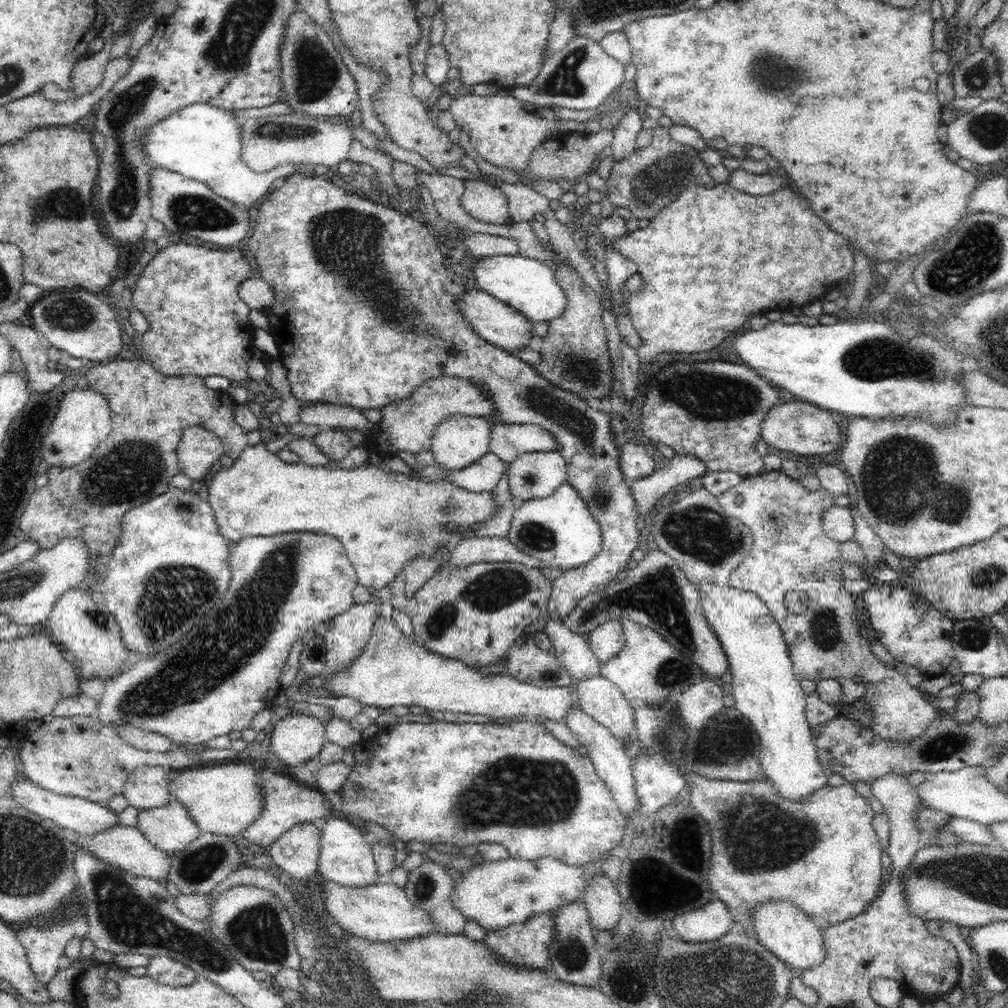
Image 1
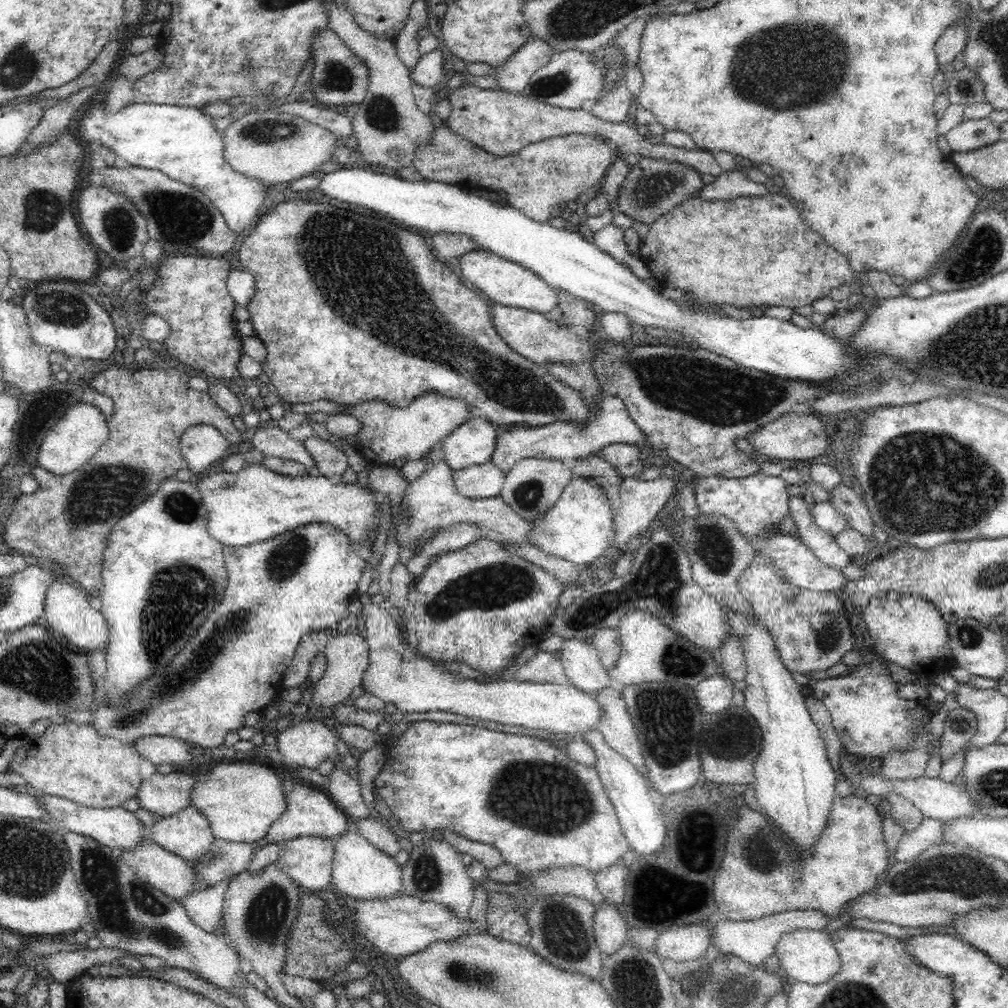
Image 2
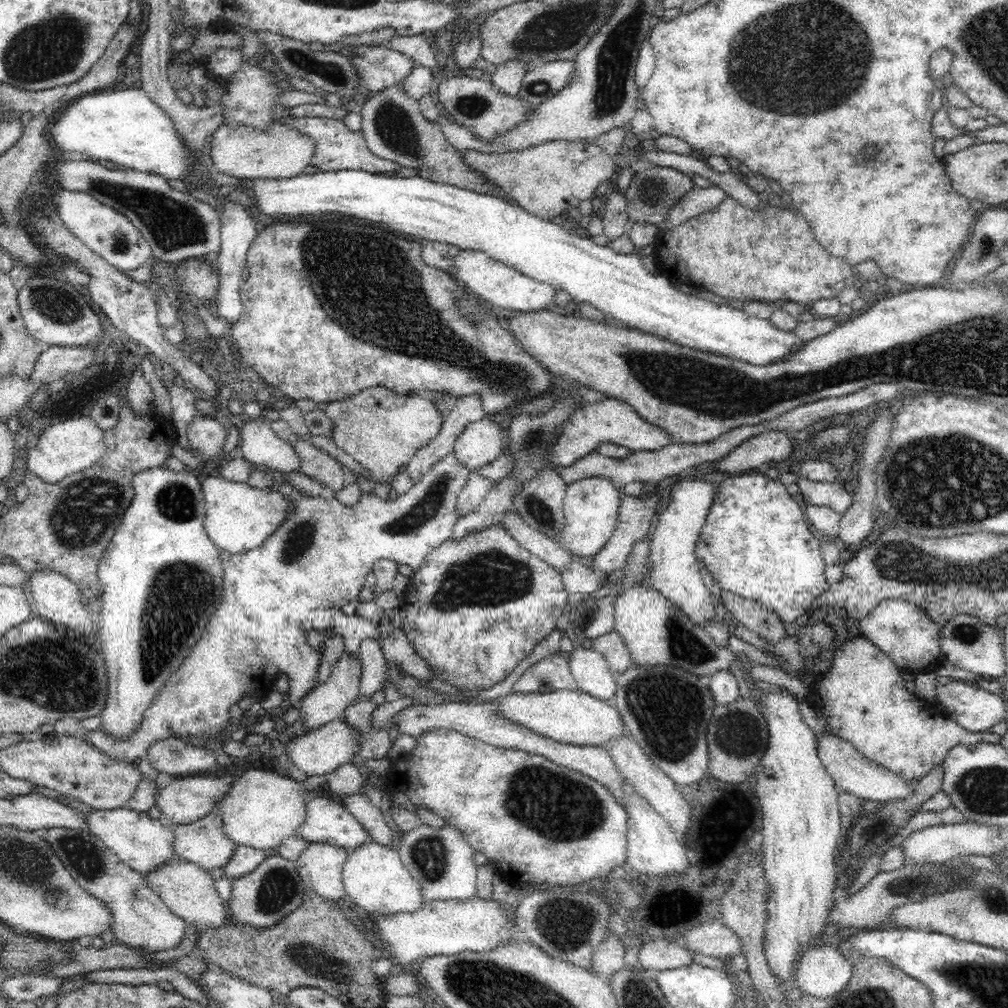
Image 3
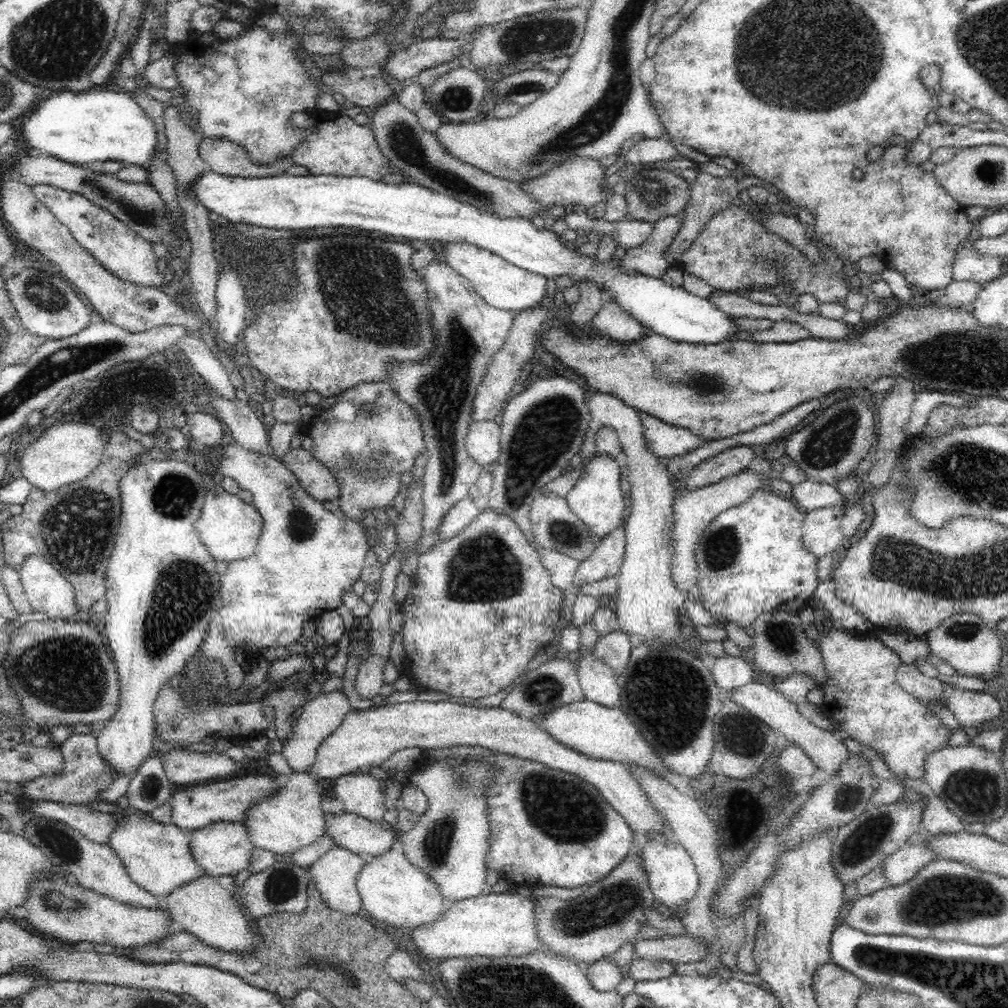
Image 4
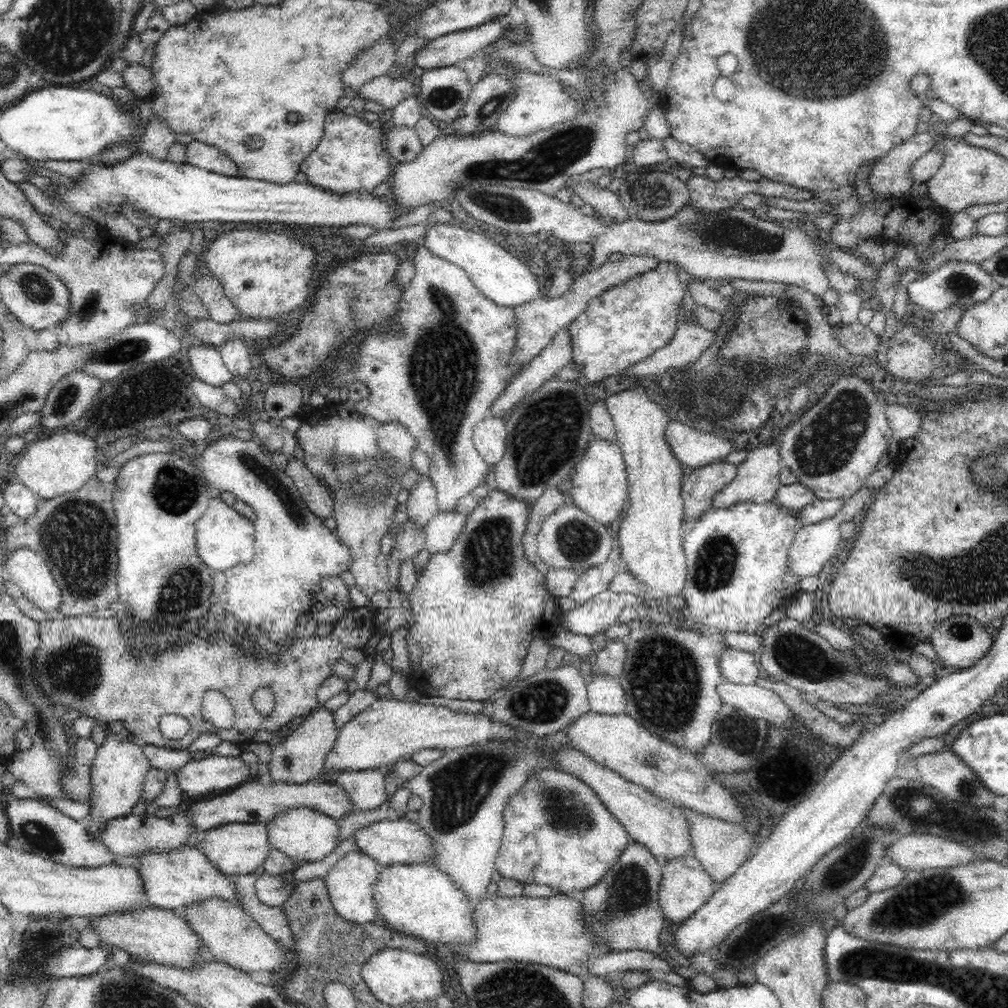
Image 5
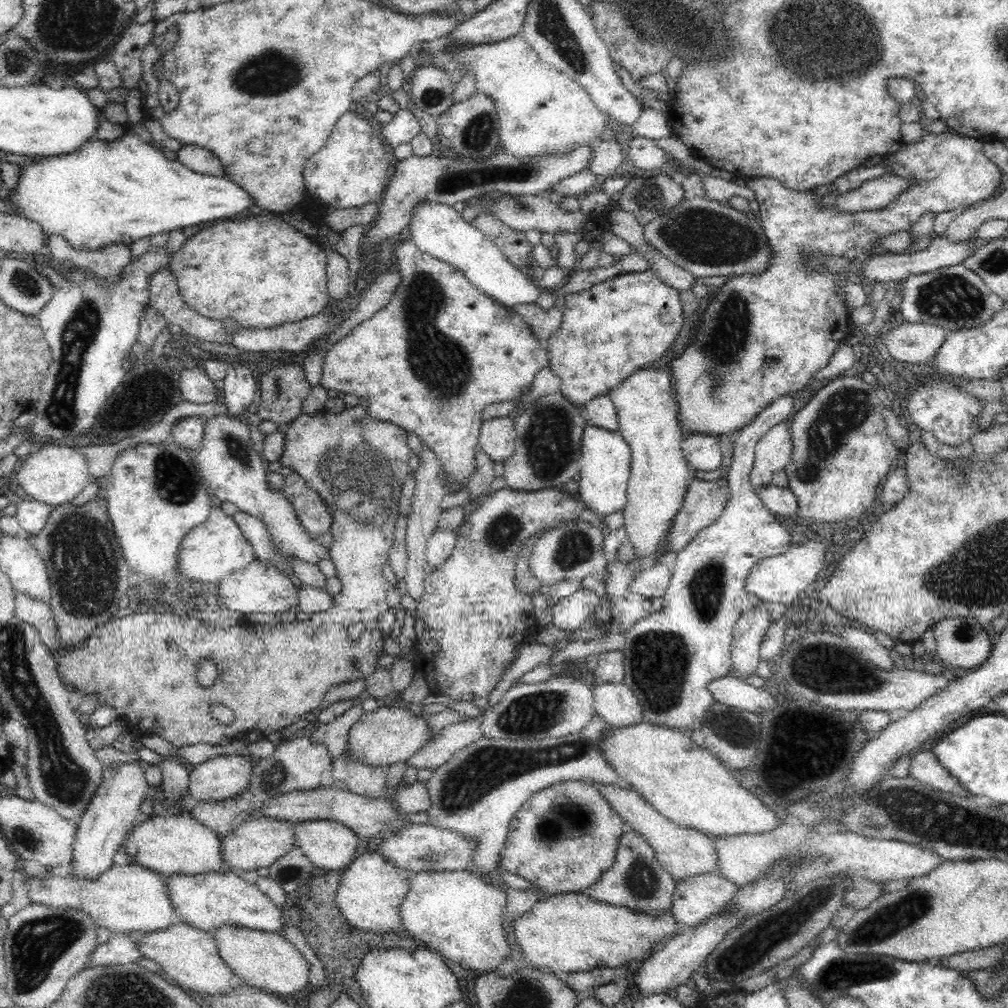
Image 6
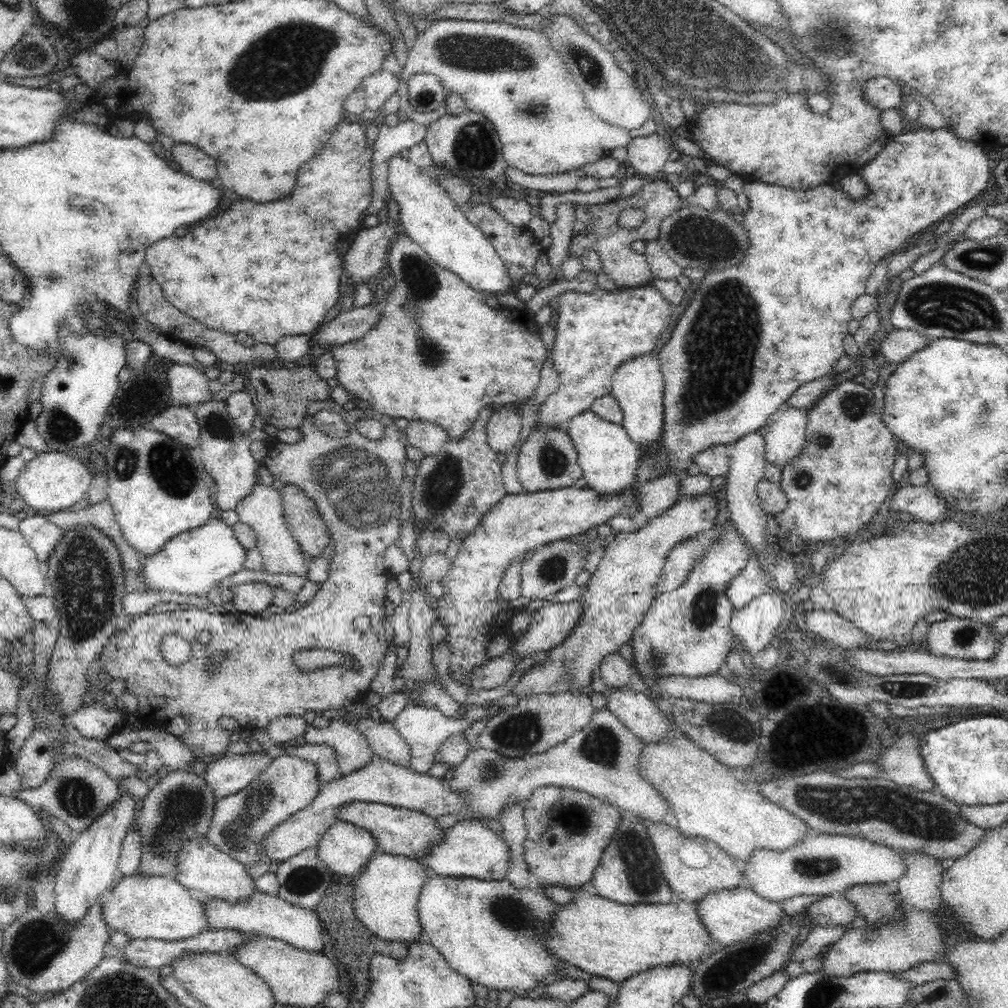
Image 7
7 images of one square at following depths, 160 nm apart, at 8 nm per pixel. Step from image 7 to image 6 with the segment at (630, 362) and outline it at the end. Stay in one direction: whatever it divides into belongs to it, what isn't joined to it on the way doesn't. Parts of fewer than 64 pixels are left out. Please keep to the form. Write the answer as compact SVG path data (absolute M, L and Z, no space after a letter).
M650 366L638 368L630 376L608 392L619 416L619 432L631 448L630 478L627 484L627 498L622 510L625 532L635 548L635 556L649 563L658 561L658 548L662 546L668 528L672 526L672 516L680 510L686 489L692 478L689 462L683 453L681 442L683 434L676 417L676 399L672 397L672 379L670 372L654 369Z

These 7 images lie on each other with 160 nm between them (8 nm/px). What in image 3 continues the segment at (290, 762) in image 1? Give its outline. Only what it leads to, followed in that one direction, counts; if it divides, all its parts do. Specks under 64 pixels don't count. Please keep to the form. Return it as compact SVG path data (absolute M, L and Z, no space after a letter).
M336 719L315 731L301 732L288 743L286 754L290 756L290 760L296 764L298 769L306 773L307 776L329 777L340 766L352 763L362 746L363 740L361 740L359 732L356 732L355 728L352 728L345 719Z

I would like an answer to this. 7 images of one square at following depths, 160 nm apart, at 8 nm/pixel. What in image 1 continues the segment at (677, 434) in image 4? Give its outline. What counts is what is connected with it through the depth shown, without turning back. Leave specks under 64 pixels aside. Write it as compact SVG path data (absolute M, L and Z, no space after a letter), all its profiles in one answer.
M493 424L489 447L494 455L508 465L517 456L531 452L561 452L556 439L536 424Z

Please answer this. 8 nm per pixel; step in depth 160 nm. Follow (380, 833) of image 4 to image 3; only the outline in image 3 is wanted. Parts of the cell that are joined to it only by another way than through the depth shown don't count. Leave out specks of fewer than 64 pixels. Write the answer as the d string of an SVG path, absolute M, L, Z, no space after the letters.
M311 797L297 836L310 843L331 844L348 851L372 840L360 821L337 799Z

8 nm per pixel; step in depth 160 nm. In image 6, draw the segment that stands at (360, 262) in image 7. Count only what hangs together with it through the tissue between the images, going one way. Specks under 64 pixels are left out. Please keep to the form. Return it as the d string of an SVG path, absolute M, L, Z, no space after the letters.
M592 147L576 148L568 156L538 156L532 159L520 159L505 153L496 152L496 156L473 162L464 158L437 158L428 156L410 156L396 166L396 173L390 180L390 186L378 203L376 224L365 227L360 243L360 255L372 255L383 240L404 236L411 222L413 209L420 201L436 201L453 206L460 201L473 201L492 194L540 195L547 193L560 180L573 176L588 167L592 157Z

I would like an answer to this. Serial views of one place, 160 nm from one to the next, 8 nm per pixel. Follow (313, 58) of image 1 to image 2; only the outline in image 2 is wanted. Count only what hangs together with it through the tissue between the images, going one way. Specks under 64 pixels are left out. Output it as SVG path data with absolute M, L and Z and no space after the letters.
M320 31L313 40L311 56L314 57L314 70L310 88L316 100L326 104L361 103L370 86L370 73L365 62L356 56L333 31Z

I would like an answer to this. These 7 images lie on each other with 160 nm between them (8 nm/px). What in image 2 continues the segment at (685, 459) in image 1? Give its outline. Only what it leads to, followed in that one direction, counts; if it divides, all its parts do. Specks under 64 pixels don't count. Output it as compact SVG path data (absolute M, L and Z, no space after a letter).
M661 476L653 481L642 481L635 477L628 477L624 482L619 484L619 499L618 514L614 517L614 542L612 547L620 552L627 552L624 546L631 538L642 538L646 530L651 526L652 520L662 510L662 506L668 502L674 490L674 479Z

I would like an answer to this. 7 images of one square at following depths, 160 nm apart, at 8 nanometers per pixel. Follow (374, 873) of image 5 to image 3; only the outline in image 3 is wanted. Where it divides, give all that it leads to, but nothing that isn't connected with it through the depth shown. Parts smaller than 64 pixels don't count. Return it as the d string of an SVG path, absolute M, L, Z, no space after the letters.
M310 843L294 863L306 888L335 905L348 895L342 871L349 853L336 845Z

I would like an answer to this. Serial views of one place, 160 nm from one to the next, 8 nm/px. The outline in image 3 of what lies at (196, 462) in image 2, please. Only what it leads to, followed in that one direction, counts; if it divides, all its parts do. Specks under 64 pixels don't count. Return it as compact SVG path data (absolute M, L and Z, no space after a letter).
M195 414L187 435L191 448L201 452L211 463L219 461L222 446L228 439L228 433L222 424L211 416Z

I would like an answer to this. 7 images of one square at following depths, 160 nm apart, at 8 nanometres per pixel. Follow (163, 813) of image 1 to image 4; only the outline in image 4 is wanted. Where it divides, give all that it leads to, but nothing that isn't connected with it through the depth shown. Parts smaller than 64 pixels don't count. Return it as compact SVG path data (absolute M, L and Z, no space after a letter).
M242 822L212 823L191 832L189 842L196 862L209 876L233 876L248 868L253 850L256 848L249 837L248 829Z

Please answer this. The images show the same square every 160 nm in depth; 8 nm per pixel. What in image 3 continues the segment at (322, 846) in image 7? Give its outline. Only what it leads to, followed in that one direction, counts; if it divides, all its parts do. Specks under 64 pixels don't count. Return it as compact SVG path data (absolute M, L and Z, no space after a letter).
M247 770L240 778L235 780L231 791L218 804L216 813L223 818L225 833L235 842L236 845L249 846L256 850L263 850L267 853L275 852L284 840L296 835L299 826L304 822L306 804L308 799L305 794L312 794L327 782L325 776L307 776L306 780L298 783L294 779L286 778L274 772L264 770Z

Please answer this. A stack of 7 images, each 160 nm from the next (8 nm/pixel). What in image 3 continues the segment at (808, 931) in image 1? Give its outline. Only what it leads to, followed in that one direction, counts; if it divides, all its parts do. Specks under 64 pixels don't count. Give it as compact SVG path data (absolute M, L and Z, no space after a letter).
M834 944L808 947L797 960L795 980L806 995L830 999L840 994L852 978L852 965Z

